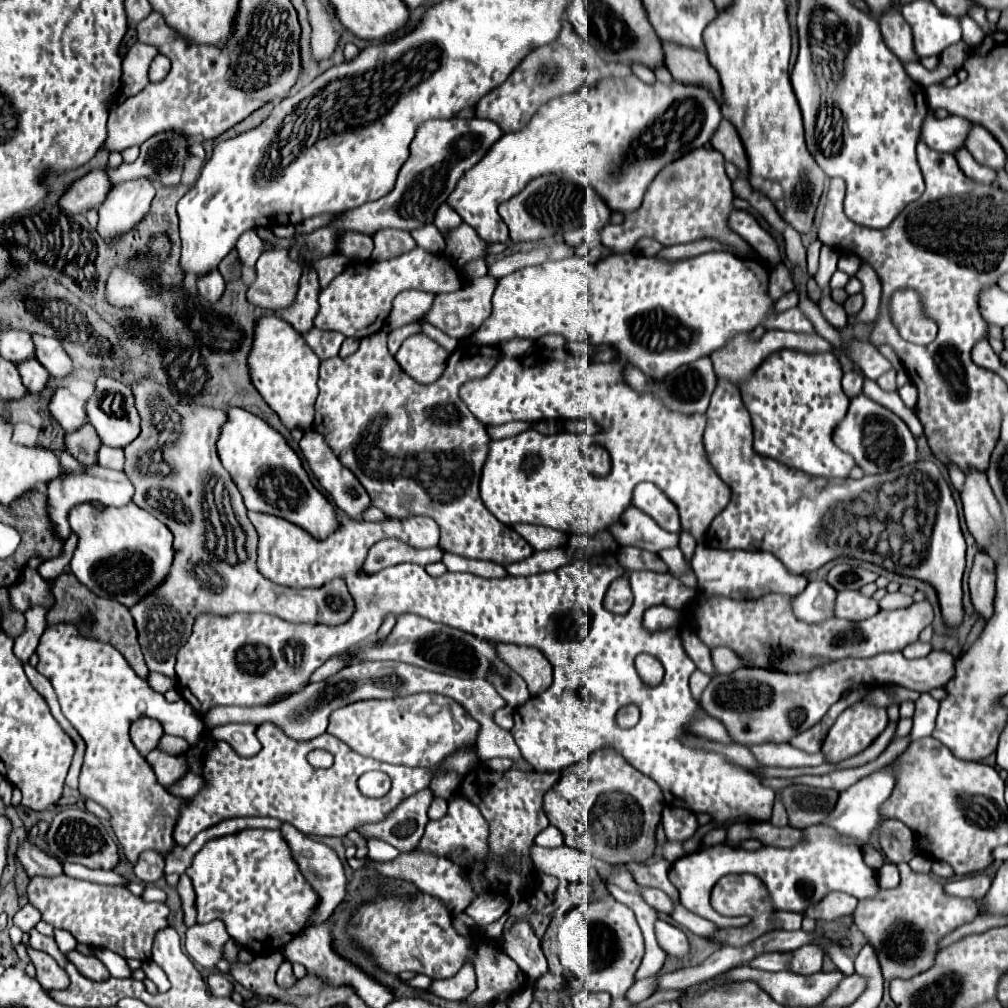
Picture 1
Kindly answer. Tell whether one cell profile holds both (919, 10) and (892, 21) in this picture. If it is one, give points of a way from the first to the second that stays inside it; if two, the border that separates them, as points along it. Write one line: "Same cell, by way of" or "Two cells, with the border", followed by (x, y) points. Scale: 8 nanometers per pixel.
Two cells, with the border (900, 7), (904, 19), (910, 24), (910, 27), (912, 28), (912, 35), (915, 41), (914, 49), (915, 52), (917, 52), (918, 60)

